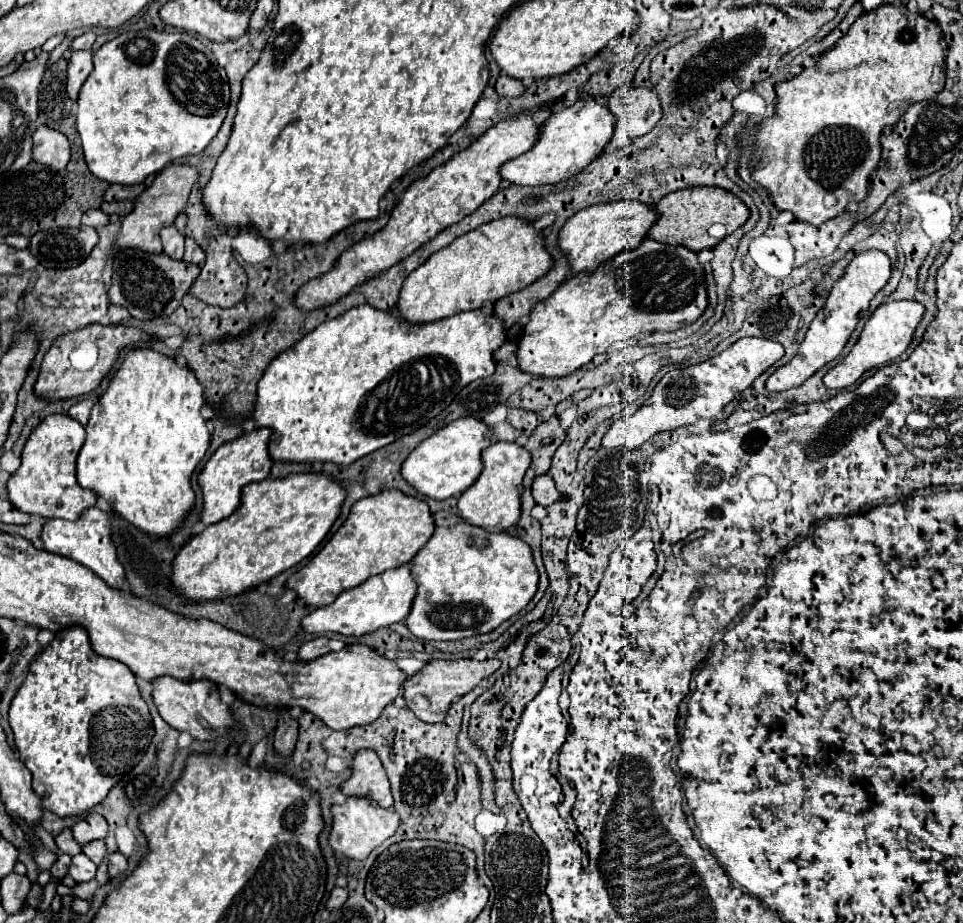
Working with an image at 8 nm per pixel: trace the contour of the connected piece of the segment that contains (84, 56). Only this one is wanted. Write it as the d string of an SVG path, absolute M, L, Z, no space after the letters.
M73 52L73 56L69 58L69 74L67 74L67 94L73 102L77 102L79 90L83 86L83 82L87 80L87 76L93 70L93 62L91 62L93 54L91 52Z

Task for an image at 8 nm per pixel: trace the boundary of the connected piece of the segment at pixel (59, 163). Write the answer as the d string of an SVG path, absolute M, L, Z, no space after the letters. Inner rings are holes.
M39 126L33 134L33 160L49 168L61 170L69 162L67 138L49 126Z

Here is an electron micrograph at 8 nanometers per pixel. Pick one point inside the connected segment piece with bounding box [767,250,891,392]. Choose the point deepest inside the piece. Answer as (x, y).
(869, 271)

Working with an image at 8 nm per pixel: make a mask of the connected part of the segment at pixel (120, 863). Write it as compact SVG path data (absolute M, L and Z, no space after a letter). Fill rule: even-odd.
M113 852L113 854L109 854L109 876L113 878L113 876L117 876L117 874L121 874L121 872L125 872L125 868L127 868L127 858L121 854L121 852Z

